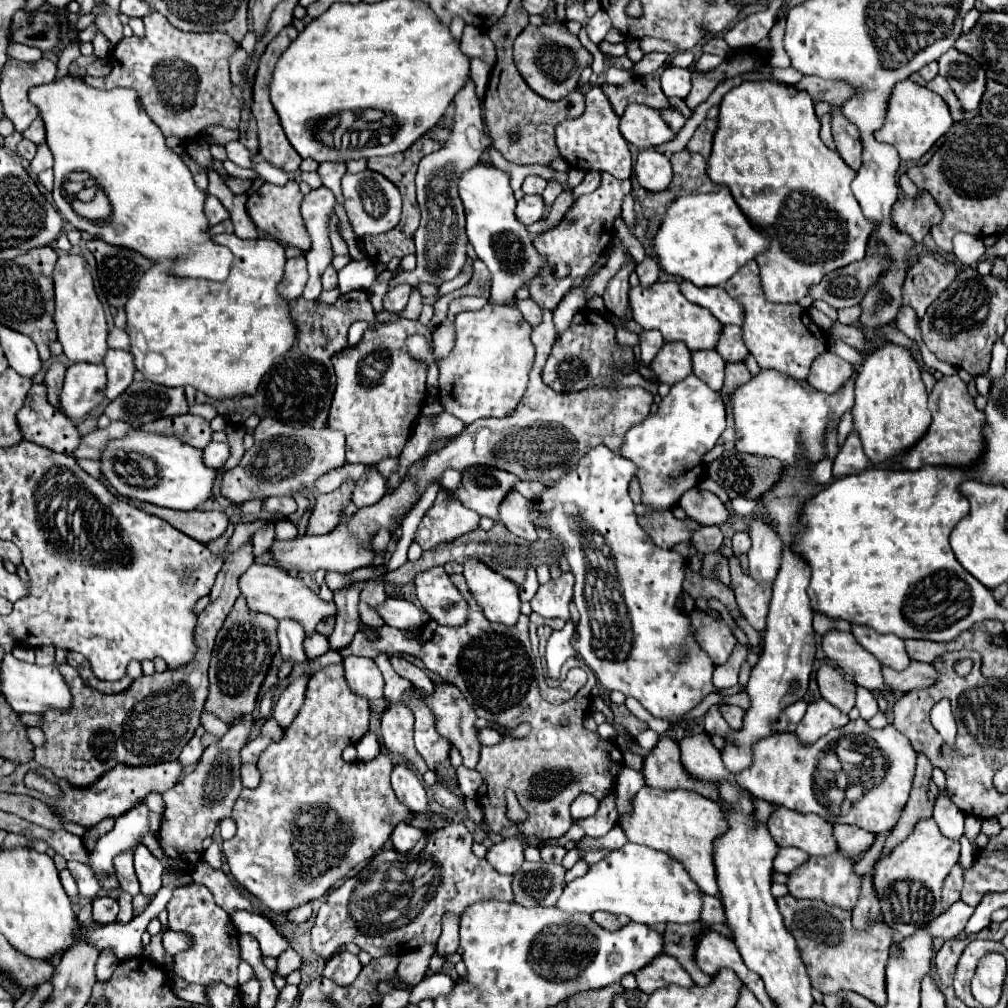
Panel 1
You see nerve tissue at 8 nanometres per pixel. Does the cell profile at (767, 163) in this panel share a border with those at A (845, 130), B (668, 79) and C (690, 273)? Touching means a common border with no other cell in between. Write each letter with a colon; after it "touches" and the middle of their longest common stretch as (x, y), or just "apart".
A: touches (845, 161)
B: apart
C: touches (749, 221)

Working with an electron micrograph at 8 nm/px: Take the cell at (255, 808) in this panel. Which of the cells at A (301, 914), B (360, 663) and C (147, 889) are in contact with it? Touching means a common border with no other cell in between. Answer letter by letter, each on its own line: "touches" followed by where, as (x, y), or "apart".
A: touches (299, 905)
B: touches (349, 685)
C: apart

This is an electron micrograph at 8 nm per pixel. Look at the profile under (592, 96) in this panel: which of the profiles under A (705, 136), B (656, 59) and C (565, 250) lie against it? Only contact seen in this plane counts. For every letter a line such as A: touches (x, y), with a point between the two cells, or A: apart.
A: apart
B: apart
C: touches (616, 177)

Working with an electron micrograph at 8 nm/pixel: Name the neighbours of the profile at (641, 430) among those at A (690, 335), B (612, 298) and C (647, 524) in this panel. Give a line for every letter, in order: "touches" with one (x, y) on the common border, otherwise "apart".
A: apart
B: apart
C: touches (662, 510)

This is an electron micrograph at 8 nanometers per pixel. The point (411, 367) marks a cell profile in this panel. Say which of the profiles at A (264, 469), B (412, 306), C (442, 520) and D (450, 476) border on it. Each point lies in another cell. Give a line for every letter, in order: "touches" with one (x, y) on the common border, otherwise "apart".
A: touches (345, 439)
B: touches (408, 319)
C: apart
D: apart

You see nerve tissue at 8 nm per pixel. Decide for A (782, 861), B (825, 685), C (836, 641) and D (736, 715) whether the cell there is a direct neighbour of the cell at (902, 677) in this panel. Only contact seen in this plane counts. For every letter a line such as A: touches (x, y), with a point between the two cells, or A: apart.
A: apart
B: apart
C: touches (884, 680)
D: apart

